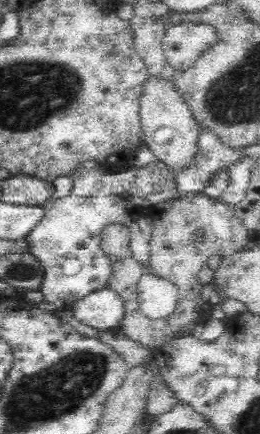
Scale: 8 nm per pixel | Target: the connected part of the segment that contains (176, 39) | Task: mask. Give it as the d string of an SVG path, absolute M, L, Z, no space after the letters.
M192 17L183 19L177 25L170 25L164 30L162 48L164 56L167 58L171 67L175 70L184 70L191 67L193 60L199 57L204 49L212 46L218 40L218 29L210 22L195 22Z

